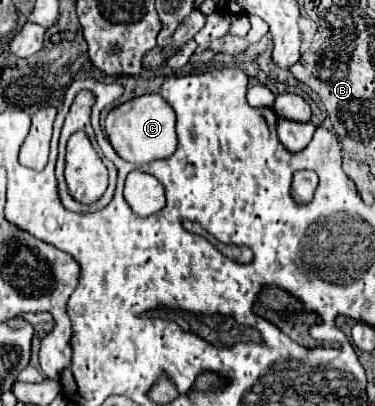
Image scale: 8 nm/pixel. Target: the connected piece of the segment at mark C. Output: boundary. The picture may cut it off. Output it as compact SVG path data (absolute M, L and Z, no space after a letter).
M144 94L116 106L106 116L106 134L120 158L134 164L146 164L152 160L168 158L176 150L174 122L174 110L168 106L168 102L162 100L160 94Z

